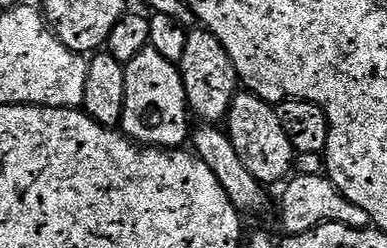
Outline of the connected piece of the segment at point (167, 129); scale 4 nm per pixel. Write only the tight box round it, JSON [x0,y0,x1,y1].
[119,46,191,149]

